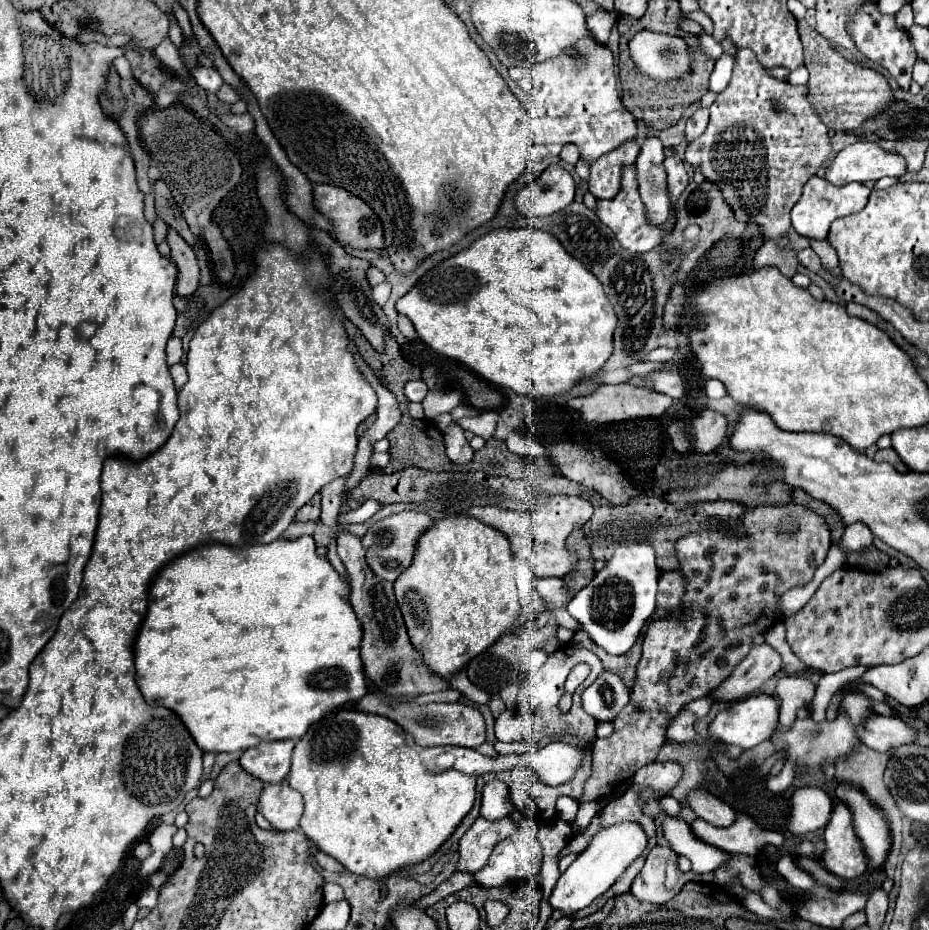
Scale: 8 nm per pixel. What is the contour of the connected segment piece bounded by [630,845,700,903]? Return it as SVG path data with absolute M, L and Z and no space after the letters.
M656 845L648 853L648 859L642 871L636 875L630 891L638 895L640 901L666 903L680 893L684 883L700 879L700 877L694 877L692 873L682 873L678 869L676 859L678 855L674 855L674 851L670 851L668 847Z

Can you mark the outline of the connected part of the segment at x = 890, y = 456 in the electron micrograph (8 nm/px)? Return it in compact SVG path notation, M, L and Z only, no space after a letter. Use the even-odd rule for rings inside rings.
M888 447L888 449L880 449L876 455L874 455L874 461L888 461L888 463L892 463L892 465L896 465L896 467L902 467L902 463L900 463L900 457L898 457L898 453L892 449L892 447Z

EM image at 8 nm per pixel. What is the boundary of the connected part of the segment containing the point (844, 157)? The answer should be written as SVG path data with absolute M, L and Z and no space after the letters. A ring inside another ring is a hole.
M858 141L844 147L826 167L824 179L832 185L848 185L848 183L870 183L878 181L886 175L904 175L906 165L898 155L880 149L876 143Z

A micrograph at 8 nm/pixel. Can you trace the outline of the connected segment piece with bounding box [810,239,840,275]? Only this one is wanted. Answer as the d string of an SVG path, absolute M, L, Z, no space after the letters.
M810 239L810 246L816 246L814 251L820 255L824 267L836 271L836 275L840 273L838 269L838 255L836 255L836 249L834 249L827 239L824 240L814 240Z

